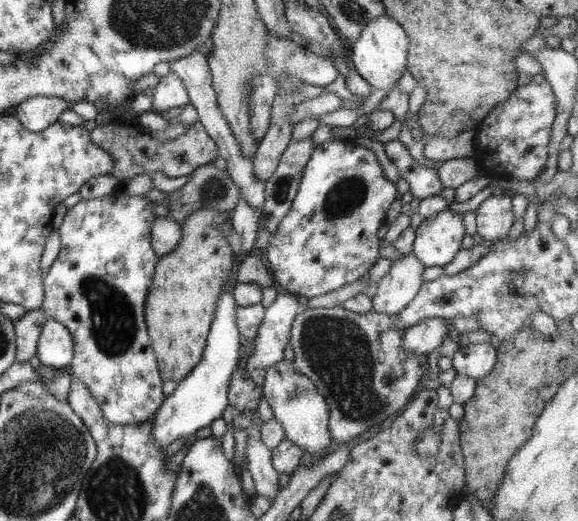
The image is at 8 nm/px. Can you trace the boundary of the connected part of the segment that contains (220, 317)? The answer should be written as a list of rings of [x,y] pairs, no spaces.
[[[232,277],[224,285],[217,300],[215,317],[207,337],[206,347],[201,361],[195,365],[192,373],[177,383],[175,391],[167,395],[161,408],[152,420],[152,436],[154,442],[166,448],[176,439],[185,437],[210,426],[212,421],[221,418],[229,404],[229,381],[238,368],[243,347],[242,335],[239,334],[235,323],[235,310],[239,306],[233,297],[233,288],[237,281]]]

